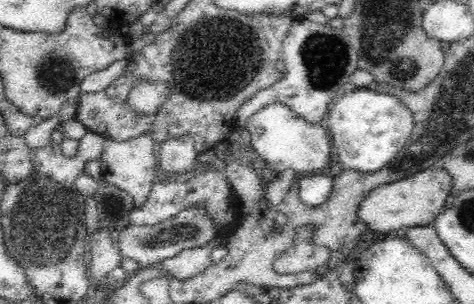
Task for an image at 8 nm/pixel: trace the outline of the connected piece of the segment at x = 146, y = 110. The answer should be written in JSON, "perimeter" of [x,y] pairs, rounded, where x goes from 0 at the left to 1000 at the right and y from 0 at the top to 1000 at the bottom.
{"perimeter":[[[291,273],[274,303],[270,342],[287,372],[300,378],[327,375],[333,349],[354,322],[350,273]]]}

